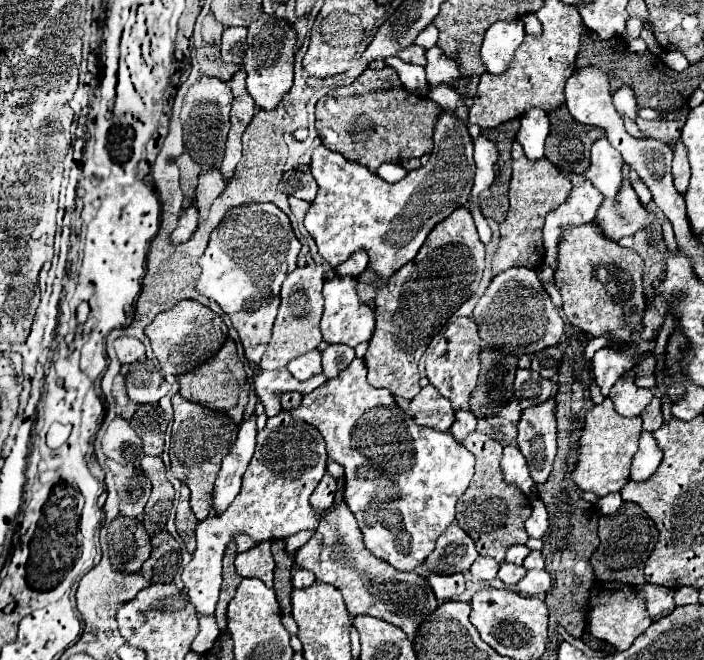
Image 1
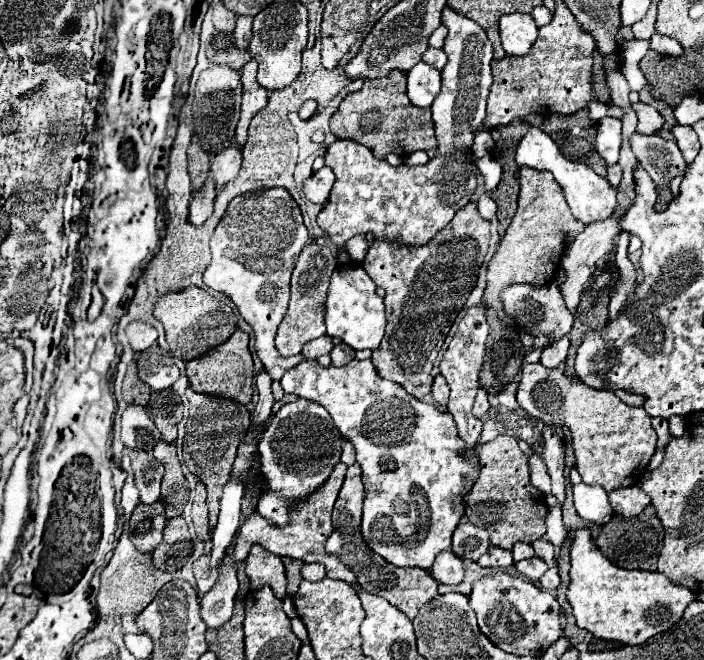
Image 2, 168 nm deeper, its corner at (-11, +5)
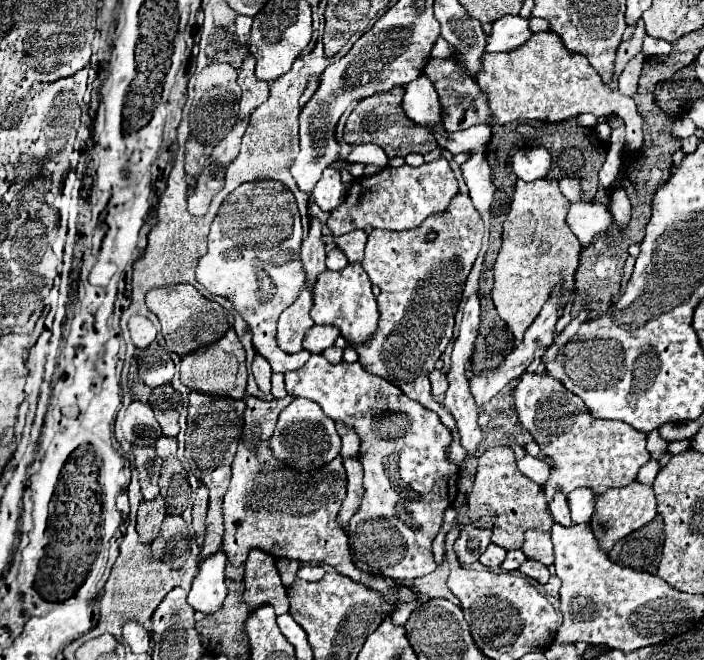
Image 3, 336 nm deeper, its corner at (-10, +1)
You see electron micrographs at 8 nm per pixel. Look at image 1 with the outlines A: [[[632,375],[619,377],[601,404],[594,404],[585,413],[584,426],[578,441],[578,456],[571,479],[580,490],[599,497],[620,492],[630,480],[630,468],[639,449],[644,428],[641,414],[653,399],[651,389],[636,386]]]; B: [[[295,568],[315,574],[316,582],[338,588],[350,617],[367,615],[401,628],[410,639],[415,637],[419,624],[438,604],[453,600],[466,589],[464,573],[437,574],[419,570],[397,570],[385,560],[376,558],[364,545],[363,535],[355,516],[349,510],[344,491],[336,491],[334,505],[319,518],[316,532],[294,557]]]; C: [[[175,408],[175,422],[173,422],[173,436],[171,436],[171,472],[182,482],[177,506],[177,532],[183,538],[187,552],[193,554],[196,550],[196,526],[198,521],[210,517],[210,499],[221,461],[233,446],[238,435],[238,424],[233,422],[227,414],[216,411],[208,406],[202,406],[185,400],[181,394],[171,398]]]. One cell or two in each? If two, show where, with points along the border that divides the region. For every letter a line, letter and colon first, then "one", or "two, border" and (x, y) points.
A: two, border (608, 397), (618, 413), (626, 416), (640, 415)
B: two, border (423, 573), (423, 577), (439, 603)
C: two, border (182, 484), (184, 483), (188, 487), (189, 506), (197, 521)

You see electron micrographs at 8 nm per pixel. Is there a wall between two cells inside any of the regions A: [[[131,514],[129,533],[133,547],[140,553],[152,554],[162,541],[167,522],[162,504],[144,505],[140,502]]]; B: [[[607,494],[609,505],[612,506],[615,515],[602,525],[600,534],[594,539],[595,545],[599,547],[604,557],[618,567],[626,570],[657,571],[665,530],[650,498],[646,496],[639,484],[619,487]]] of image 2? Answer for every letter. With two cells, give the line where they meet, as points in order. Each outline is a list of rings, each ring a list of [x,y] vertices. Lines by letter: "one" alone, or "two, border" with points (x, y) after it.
A: one
B: two, border (650, 504), (637, 515), (631, 517), (626, 518), (615, 514)

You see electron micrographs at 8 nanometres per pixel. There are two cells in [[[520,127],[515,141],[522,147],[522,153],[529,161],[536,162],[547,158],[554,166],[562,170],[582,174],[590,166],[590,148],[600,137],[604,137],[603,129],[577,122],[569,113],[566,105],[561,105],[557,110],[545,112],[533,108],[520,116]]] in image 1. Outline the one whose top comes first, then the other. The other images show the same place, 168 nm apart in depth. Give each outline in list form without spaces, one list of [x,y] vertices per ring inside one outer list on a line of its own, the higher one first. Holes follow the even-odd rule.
[[[566,105],[548,113],[550,131],[544,144],[544,157],[548,162],[562,170],[582,174],[590,166],[590,148],[600,137],[604,137],[603,129],[577,122],[569,113]]]
[[[533,108],[520,116],[520,127],[515,141],[529,161],[536,162],[544,157],[544,144],[550,131],[548,113]]]

